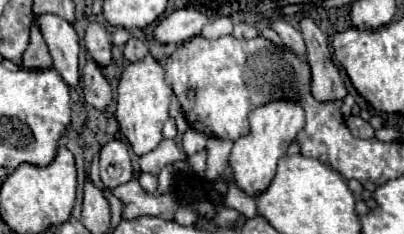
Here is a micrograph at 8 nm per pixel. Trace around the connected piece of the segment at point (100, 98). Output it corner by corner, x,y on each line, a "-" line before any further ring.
88,61
82,69
82,89
84,99
90,107
94,107
96,111
106,111
112,101
112,89
94,61

